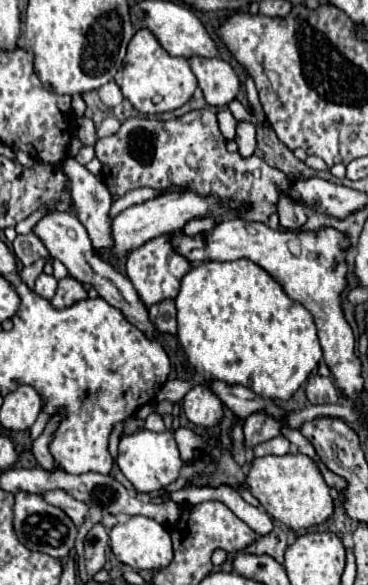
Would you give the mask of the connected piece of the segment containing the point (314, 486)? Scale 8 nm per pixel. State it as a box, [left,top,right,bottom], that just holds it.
[246,454,334,530]

